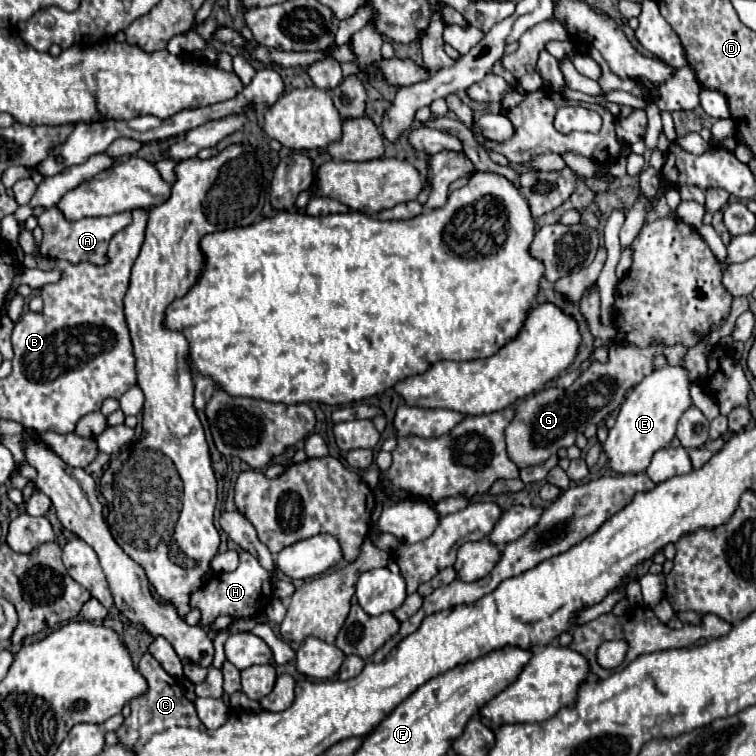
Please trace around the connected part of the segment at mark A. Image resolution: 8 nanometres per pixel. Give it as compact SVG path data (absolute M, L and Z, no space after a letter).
M58 208L44 210L42 216L38 218L40 228L44 230L44 238L40 242L40 254L48 258L62 258L72 264L80 262L90 262L94 266L104 266L108 262L108 244L112 236L126 226L132 224L132 214L130 212L120 212L108 218L82 218L82 220L66 220L64 214Z

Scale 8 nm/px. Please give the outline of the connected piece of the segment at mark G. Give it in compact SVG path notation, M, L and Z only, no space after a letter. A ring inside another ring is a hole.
M628 342L612 344L608 362L592 360L592 364L574 380L568 390L546 388L520 402L520 406L516 408L516 418L506 428L508 456L518 464L518 468L546 462L560 448L572 446L576 442L576 436L584 432L586 426L600 424L610 412L614 412L624 402L628 390L638 386L648 374L656 370L656 356L664 356L670 366L686 368L686 352L688 348L684 344L666 346L662 342L652 342L646 348Z

